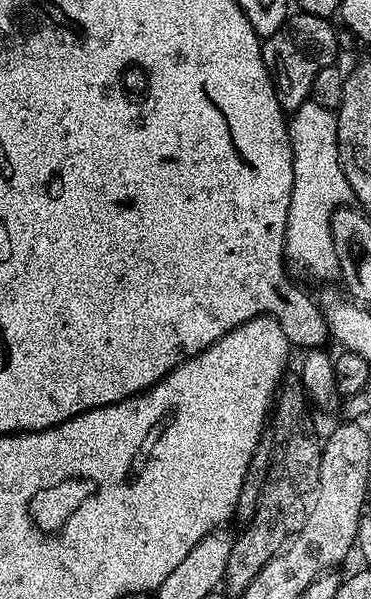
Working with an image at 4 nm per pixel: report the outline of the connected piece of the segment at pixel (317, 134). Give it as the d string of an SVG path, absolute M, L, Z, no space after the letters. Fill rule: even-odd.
M311 101L303 103L298 110L291 112L288 119L288 136L292 142L292 156L294 157L294 189L290 197L290 213L288 214L288 224L286 225L286 237L284 238L284 254L287 262L292 263L296 267L301 267L308 275L313 275L316 279L328 279L324 281L332 281L336 279L340 273L340 266L338 265L338 257L334 253L334 241L332 240L332 230L330 229L330 221L332 215L337 209L342 206L351 204L353 202L352 190L350 189L350 181L346 181L346 173L342 173L342 165L338 157L338 121L336 120L336 111L326 109L322 105L313 103Z

